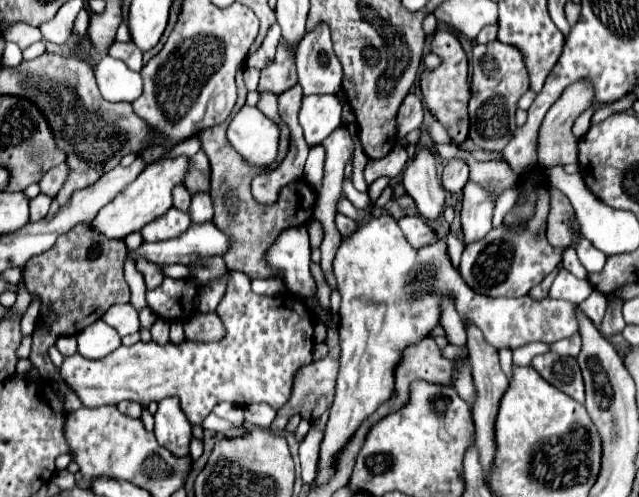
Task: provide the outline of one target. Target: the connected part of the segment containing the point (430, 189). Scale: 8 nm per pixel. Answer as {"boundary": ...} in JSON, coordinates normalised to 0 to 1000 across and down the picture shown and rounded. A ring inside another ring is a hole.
{"boundary":[[[659,288],[656,308],[637,328],[631,348],[634,384],[649,400],[656,433],[681,441],[693,425],[696,384],[684,356],[684,312],[674,288]]]}

